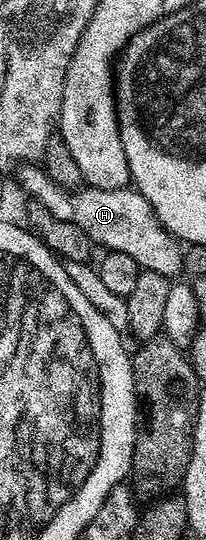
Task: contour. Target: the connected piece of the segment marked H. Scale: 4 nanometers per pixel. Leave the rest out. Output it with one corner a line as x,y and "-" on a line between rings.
21,164
16,167
17,182
30,195
30,199
43,204
55,220
74,222
88,236
90,243
97,242
106,251
127,252
127,256
140,264
142,270
159,272
173,280
184,271
185,250
175,235
161,223
156,211
135,188
104,190
86,185
80,189
61,187
49,176
41,164

